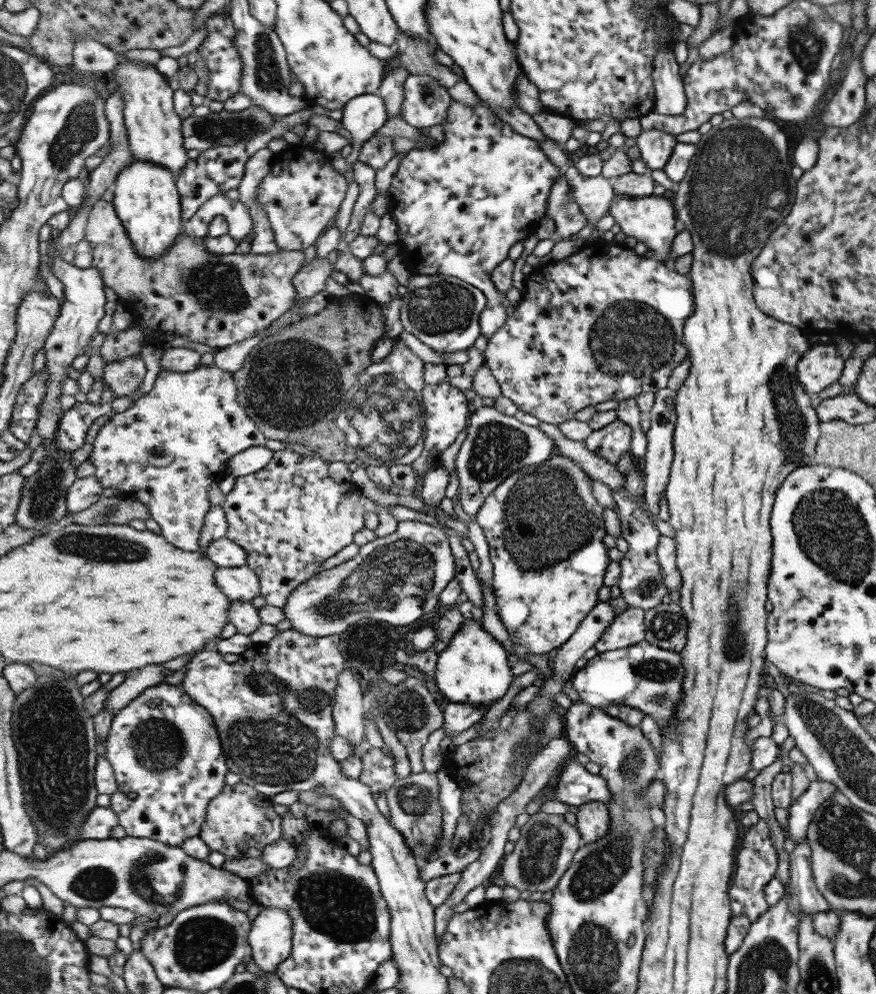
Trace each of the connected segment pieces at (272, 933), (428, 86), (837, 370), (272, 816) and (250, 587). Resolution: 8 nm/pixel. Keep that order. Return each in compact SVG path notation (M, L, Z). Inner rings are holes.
M262 906L252 923L248 941L253 949L253 961L263 972L276 973L292 953L293 917L285 909Z
M410 75L405 96L402 118L417 129L444 124L454 102L448 88L429 75Z
M834 344L809 347L797 361L796 379L808 394L827 388L840 377L844 360Z
M239 781L234 785L227 785L222 793L217 795L208 806L208 815L206 816L204 825L202 826L200 837L215 852L220 852L225 858L259 858L261 859L264 850L274 842L283 838L283 830L281 830L281 822L283 822L283 814L275 812L275 804L270 796L260 793L252 786Z
M247 565L237 568L218 567L216 579L231 600L251 602L262 594L260 576L253 567Z

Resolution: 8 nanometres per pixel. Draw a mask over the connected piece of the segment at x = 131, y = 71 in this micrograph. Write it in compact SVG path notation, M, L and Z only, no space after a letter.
M123 62L114 71L117 90L125 103L125 124L135 159L151 161L169 167L178 178L187 164L187 149L182 131L184 118L179 116L174 103L174 91L169 80L155 66L145 62Z

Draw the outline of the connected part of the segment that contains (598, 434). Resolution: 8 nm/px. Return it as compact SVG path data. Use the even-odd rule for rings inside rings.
M617 419L605 428L593 431L593 434L586 440L586 445L591 452L617 464L623 454L631 454L633 431L629 423Z

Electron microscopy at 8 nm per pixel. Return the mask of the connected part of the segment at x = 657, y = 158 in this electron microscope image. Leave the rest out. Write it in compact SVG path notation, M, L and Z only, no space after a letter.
M653 128L641 131L636 137L637 150L649 172L662 170L675 144L675 136Z

